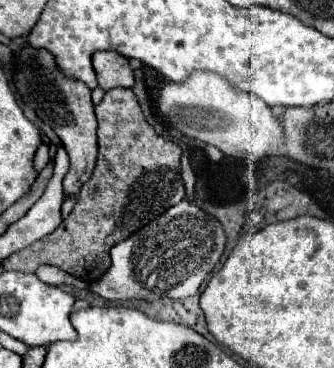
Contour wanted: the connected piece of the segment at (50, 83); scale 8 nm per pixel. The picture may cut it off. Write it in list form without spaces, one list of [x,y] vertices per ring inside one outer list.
[[[26,46],[16,58],[16,88],[22,100],[36,110],[36,114],[52,126],[52,130],[62,140],[68,156],[70,156],[70,170],[64,178],[64,194],[76,196],[86,180],[90,180],[96,156],[98,156],[98,142],[96,142],[96,116],[90,98],[90,90],[86,84],[78,80],[66,78],[48,50],[32,50]]]

